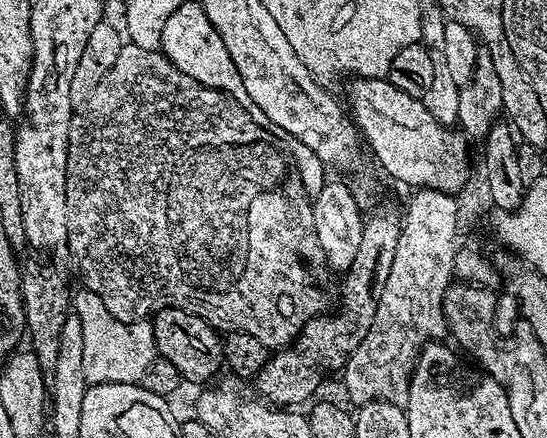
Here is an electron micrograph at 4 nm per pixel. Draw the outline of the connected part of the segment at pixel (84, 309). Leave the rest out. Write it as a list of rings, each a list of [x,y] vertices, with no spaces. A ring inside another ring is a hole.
[[[84,289],[78,290],[71,299],[72,314],[77,315],[83,327],[84,350],[83,371],[89,385],[94,383],[135,383],[142,381],[152,361],[149,360],[149,335],[153,332],[153,324],[149,321],[124,323],[119,321],[103,305],[103,301],[95,293]]]

